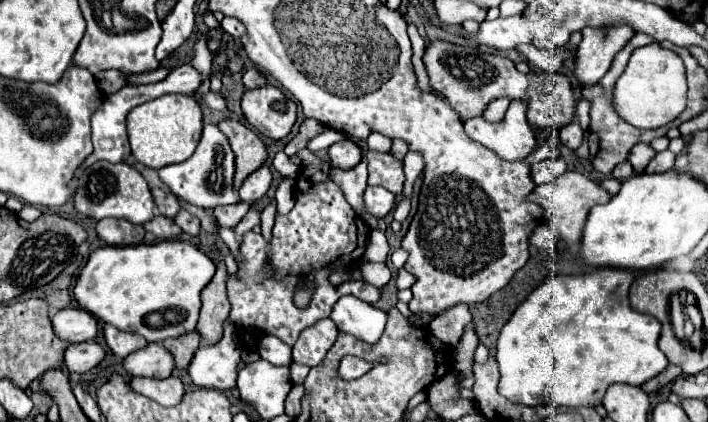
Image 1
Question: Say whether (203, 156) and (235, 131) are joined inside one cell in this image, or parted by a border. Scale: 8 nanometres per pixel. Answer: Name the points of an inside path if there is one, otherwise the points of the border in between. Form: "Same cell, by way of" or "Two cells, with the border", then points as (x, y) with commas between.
Two cells, with the border (217, 125), (221, 132), (227, 136), (235, 155), (234, 189), (237, 190)

